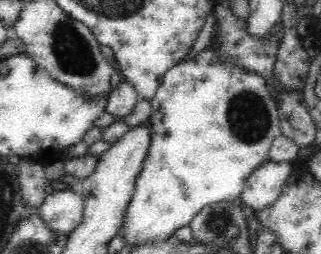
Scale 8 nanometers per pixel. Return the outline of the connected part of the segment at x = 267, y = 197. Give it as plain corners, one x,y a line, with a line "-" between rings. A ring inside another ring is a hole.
272,161
264,163
252,176
246,179
239,198
241,203
256,213
270,207
282,193
282,186
294,171
293,163
277,165

